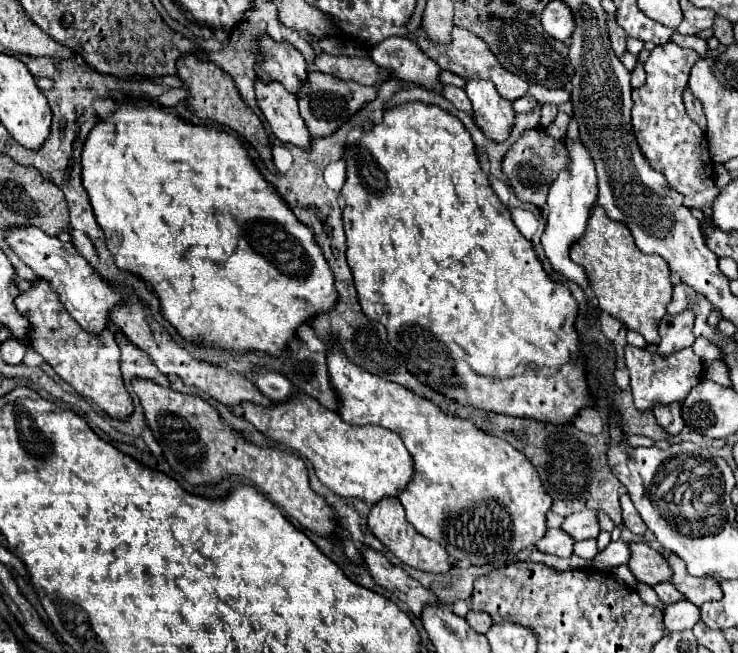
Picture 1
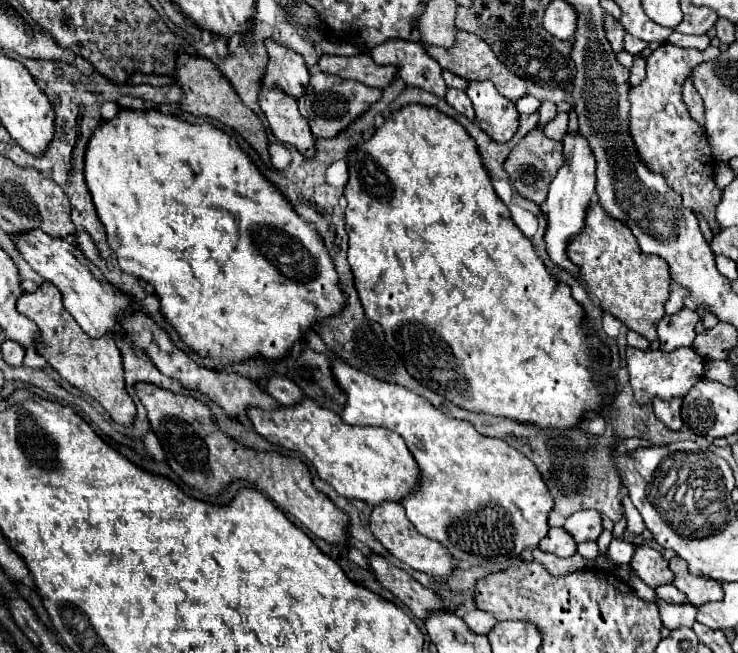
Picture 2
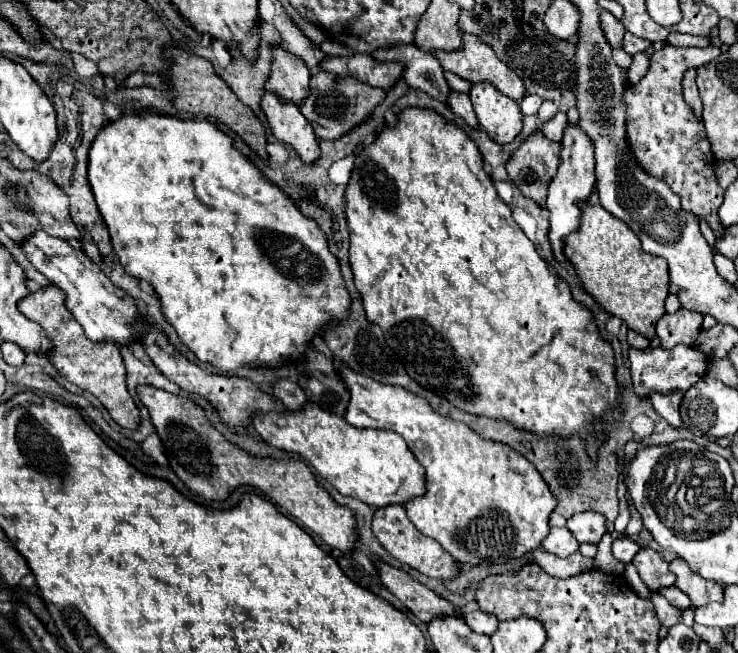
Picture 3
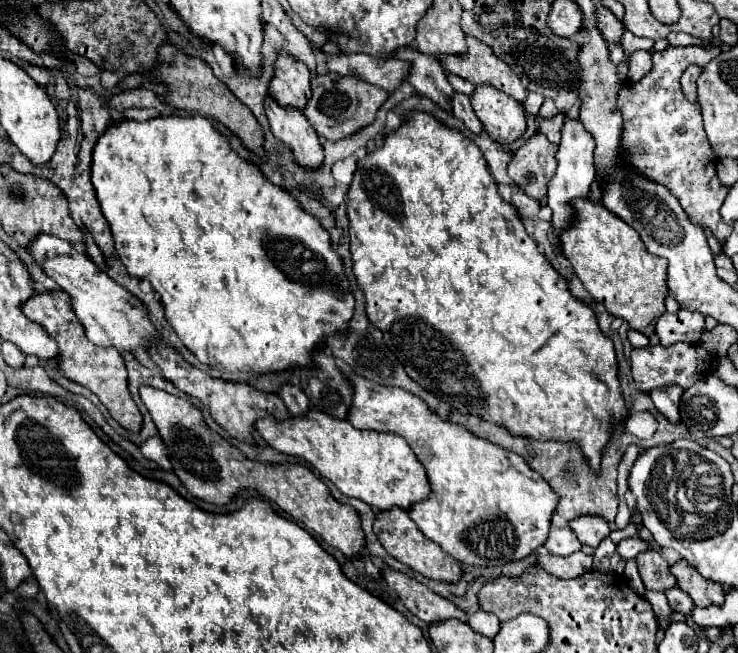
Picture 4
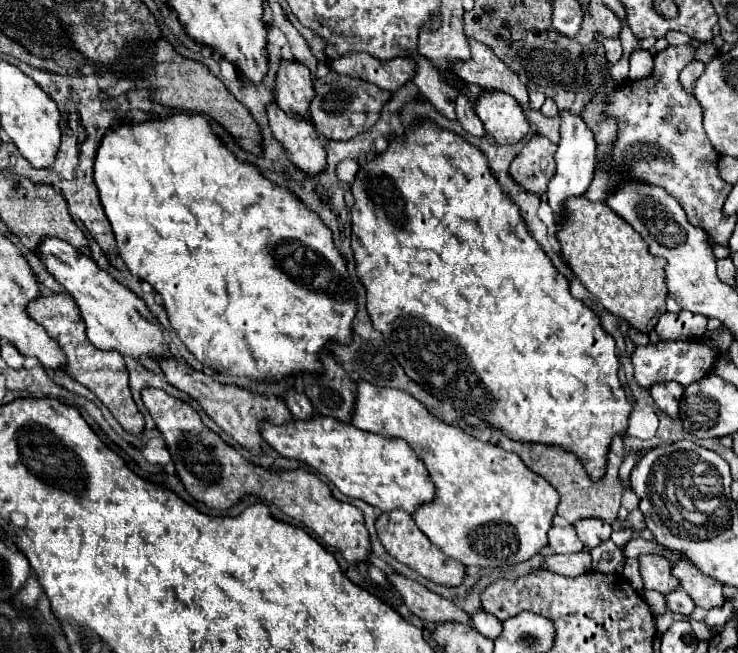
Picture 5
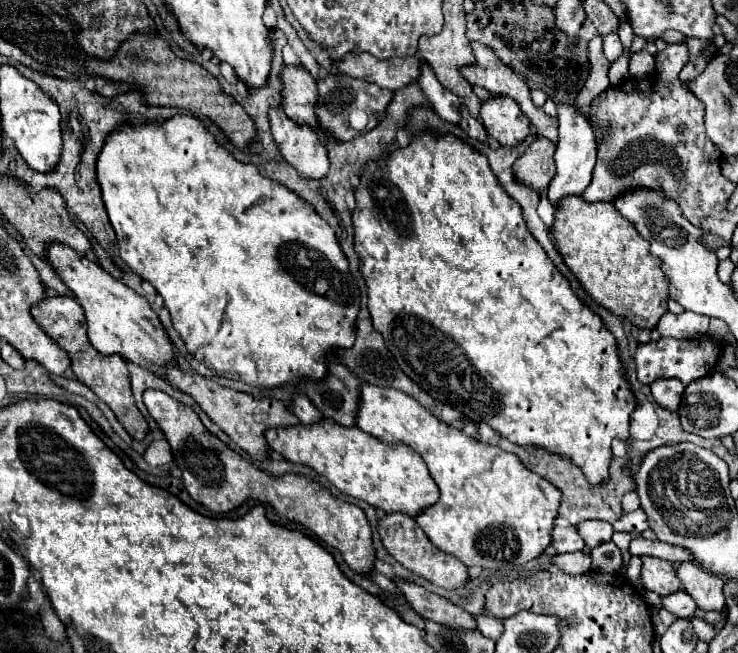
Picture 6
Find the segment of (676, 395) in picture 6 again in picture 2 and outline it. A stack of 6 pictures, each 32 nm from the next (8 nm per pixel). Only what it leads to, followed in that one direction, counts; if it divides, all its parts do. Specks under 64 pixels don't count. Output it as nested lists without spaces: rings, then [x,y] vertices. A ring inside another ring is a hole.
[[[656,398],[656,400],[652,402],[656,418],[658,418],[668,430],[672,430],[672,432],[678,432],[678,430],[684,426],[684,422],[682,422],[682,418],[680,418],[680,404],[682,404],[680,398],[674,398],[674,400],[670,400],[670,402]]]

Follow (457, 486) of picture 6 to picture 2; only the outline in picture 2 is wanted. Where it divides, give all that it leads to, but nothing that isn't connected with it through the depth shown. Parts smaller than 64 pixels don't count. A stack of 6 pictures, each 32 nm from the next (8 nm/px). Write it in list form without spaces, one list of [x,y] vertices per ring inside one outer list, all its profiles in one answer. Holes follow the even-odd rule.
[[[338,356],[330,358],[330,370],[338,388],[346,394],[346,404],[340,414],[342,420],[352,426],[384,426],[392,432],[398,432],[412,452],[420,474],[416,488],[402,498],[402,506],[406,508],[408,520],[420,534],[440,542],[444,548],[448,548],[452,558],[468,560],[476,566],[502,564],[510,558],[516,558],[524,548],[538,546],[538,542],[548,532],[546,520],[554,500],[540,472],[524,454],[516,452],[516,448],[500,438],[490,438],[476,432],[476,428],[472,428],[472,424],[466,420],[456,420],[440,412],[422,396],[416,396],[402,386],[376,380],[374,376],[344,364],[344,360]]]

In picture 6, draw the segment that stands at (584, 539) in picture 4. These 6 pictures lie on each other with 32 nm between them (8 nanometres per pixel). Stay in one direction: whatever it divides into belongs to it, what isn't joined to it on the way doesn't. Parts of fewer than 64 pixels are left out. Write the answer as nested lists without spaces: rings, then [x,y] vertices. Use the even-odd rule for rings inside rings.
[[[584,520],[580,524],[576,524],[582,540],[586,546],[594,548],[600,542],[608,542],[612,538],[612,526],[608,522],[600,522],[600,520]]]

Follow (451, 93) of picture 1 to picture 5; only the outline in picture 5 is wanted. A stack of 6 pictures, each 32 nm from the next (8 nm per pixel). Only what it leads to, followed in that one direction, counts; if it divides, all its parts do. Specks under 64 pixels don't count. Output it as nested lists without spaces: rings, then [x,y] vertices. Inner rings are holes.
[[[468,96],[456,98],[456,118],[464,126],[464,130],[468,130],[472,136],[484,136],[486,134],[482,122],[476,118],[472,106],[468,104]]]

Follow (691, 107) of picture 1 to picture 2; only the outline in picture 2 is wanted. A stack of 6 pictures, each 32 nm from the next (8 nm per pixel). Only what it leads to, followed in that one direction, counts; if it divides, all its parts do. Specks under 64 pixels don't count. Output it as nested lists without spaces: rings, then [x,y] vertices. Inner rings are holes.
[[[688,76],[688,80],[686,80],[686,84],[684,84],[684,104],[686,104],[686,108],[688,108],[688,112],[690,112],[690,116],[698,122],[698,124],[702,124],[704,126],[704,112],[702,112],[702,100],[694,94],[696,90],[692,88],[692,82],[690,82],[690,76]]]

